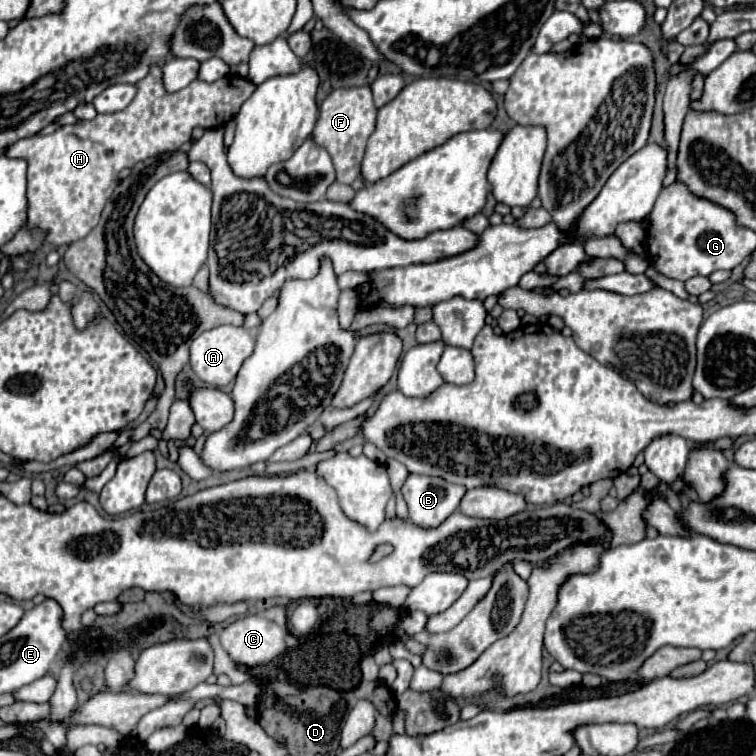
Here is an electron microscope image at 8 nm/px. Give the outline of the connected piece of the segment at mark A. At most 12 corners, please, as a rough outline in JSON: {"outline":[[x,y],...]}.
{"outline":[[216,326],[190,346],[202,382],[222,388],[254,352],[254,334]]}

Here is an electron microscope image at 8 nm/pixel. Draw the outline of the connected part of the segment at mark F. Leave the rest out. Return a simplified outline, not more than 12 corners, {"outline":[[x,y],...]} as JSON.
{"outline":[[370,86],[338,88],[320,106],[312,140],[336,182],[360,176],[376,106]]}

